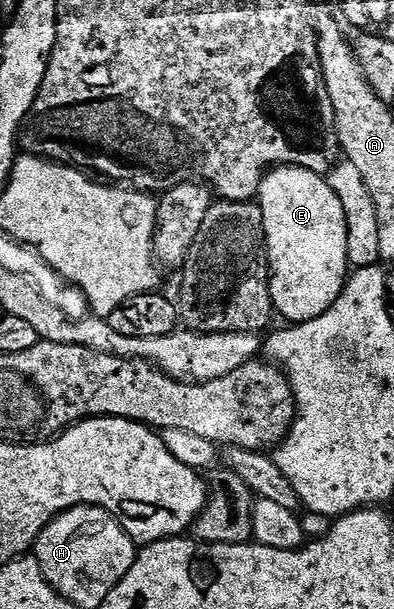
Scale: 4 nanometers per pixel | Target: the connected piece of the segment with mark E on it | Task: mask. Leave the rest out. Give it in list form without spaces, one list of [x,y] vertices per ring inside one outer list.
[[[288,166],[266,172],[259,203],[263,210],[265,247],[269,250],[269,289],[276,315],[290,325],[319,318],[339,298],[351,275],[343,205],[322,173]]]

